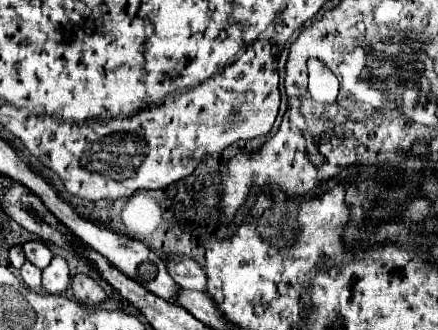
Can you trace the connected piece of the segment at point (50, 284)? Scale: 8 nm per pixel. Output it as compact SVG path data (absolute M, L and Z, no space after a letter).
M53 257L53 261L43 269L43 289L51 295L61 295L69 287L69 267L63 257Z

